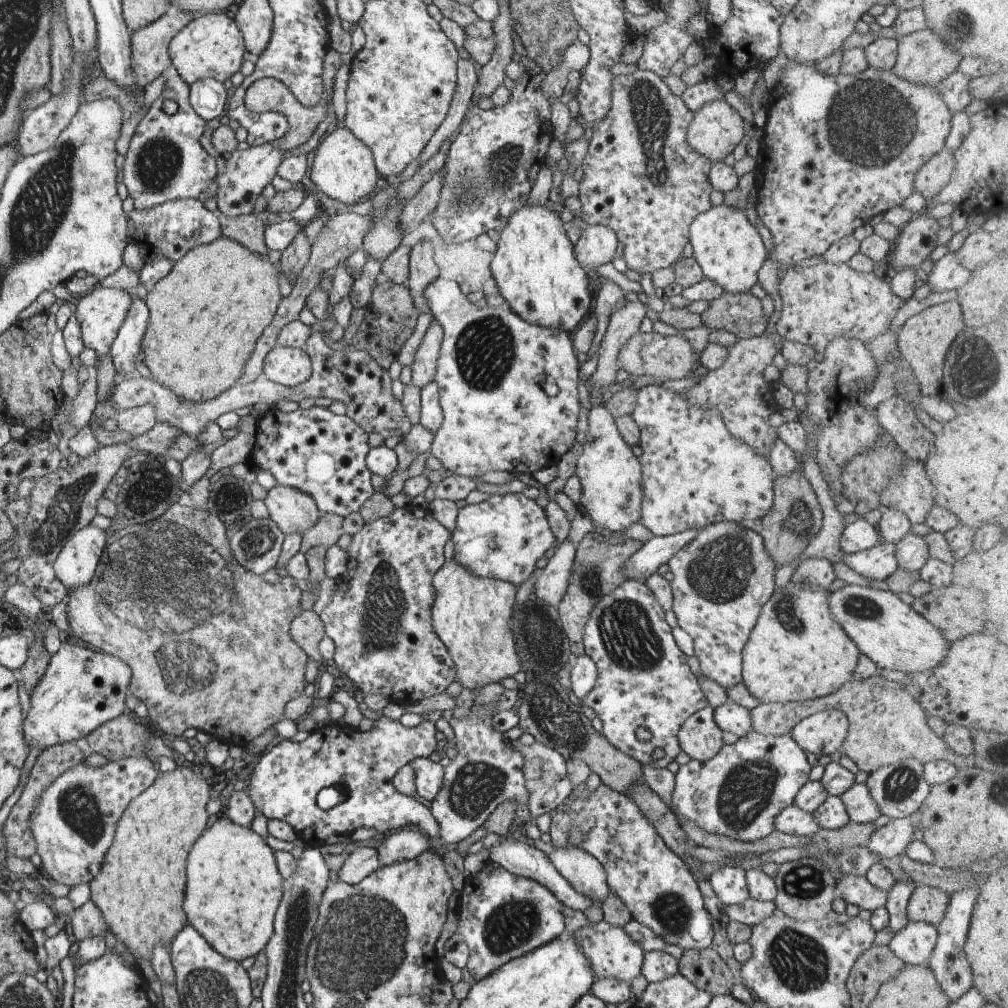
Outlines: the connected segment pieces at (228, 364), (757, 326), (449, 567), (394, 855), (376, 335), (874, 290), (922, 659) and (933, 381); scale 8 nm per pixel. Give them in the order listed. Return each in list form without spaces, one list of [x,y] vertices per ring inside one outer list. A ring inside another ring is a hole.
[[[220,235],[211,243],[201,244],[186,251],[185,255],[173,264],[172,270],[162,280],[159,280],[155,284],[155,287],[148,293],[147,307],[150,309],[150,322],[148,323],[146,334],[143,336],[143,353],[145,356],[143,362],[152,373],[152,380],[169,388],[174,394],[192,402],[213,399],[220,393],[224,394],[227,389],[234,386],[243,373],[244,363],[254,350],[256,341],[262,336],[265,328],[272,322],[277,311],[277,306],[282,300],[280,289],[278,289],[278,274],[279,272],[276,270],[276,266],[270,262],[270,259],[265,259],[259,254],[250,252],[244,245],[224,235]]]
[[[724,291],[716,300],[709,302],[709,307],[701,314],[702,322],[708,328],[724,329],[738,336],[738,339],[764,335],[767,325],[764,318],[762,301],[750,291]]]
[[[454,558],[433,576],[435,601],[431,619],[438,638],[446,645],[455,664],[455,680],[464,690],[479,690],[491,682],[502,682],[523,670],[511,629],[517,590],[513,584],[469,573]]]
[[[414,826],[387,834],[377,847],[380,867],[416,858],[431,848],[430,837]]]
[[[380,279],[371,293],[371,302],[365,309],[365,318],[357,333],[349,341],[352,349],[366,350],[380,368],[388,370],[397,360],[398,351],[412,334],[420,312],[413,303],[409,286],[399,285],[390,280]]]
[[[848,263],[791,266],[780,279],[779,293],[783,307],[777,333],[784,341],[805,344],[821,353],[835,338],[858,339],[865,345],[871,343],[889,330],[890,322],[905,303],[873,272],[854,270]]]
[[[846,584],[833,593],[830,592],[829,611],[844,632],[855,642],[862,655],[868,656],[879,670],[902,670],[905,673],[924,672],[940,664],[947,655],[950,641],[929,620],[926,620],[914,607],[904,603],[890,590],[877,589],[855,584]]]
[[[947,301],[922,310],[904,321],[898,334],[898,352],[905,366],[910,367],[919,381],[921,390],[927,393],[940,393],[942,367],[949,354],[950,344],[965,329],[959,301]]]

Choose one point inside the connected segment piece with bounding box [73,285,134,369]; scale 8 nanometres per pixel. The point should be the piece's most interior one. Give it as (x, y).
(101, 311)

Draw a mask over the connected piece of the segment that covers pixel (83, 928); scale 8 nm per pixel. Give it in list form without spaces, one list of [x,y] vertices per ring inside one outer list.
[[[91,900],[76,909],[66,921],[75,943],[90,937],[104,938],[109,929],[102,913]]]

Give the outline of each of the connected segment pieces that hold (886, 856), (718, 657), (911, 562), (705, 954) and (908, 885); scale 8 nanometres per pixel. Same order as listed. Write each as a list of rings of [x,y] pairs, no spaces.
[[[917,810],[906,818],[887,821],[874,832],[866,848],[882,861],[888,861],[904,853],[907,844],[914,840],[913,834],[919,828],[921,816],[921,811]]]
[[[720,521],[715,522],[714,524],[705,526],[701,531],[696,535],[696,538],[693,538],[688,544],[684,545],[684,548],[681,548],[668,562],[670,571],[674,574],[674,579],[670,582],[672,594],[673,594],[673,605],[672,610],[677,616],[678,624],[682,627],[694,640],[694,652],[695,657],[699,660],[699,665],[701,668],[701,674],[715,680],[723,686],[726,690],[735,684],[742,683],[742,649],[746,644],[746,641],[749,639],[752,629],[757,623],[759,614],[761,613],[761,608],[770,600],[770,597],[773,593],[773,581],[774,575],[778,569],[778,566],[770,558],[770,555],[766,552],[765,542],[762,538],[760,532],[754,527],[746,528],[742,524],[733,522],[733,521]]]
[[[911,532],[897,542],[895,555],[898,568],[910,572],[919,571],[930,557],[927,542]]]
[[[711,946],[707,949],[690,949],[682,953],[678,961],[678,973],[687,978],[695,987],[716,995],[730,995],[731,988],[736,984],[733,971],[728,963]]]
[[[895,881],[894,886],[887,892],[885,909],[889,912],[890,930],[896,934],[908,923],[907,904],[915,889],[912,881]]]

